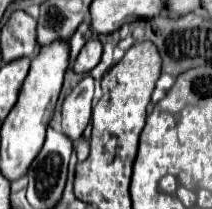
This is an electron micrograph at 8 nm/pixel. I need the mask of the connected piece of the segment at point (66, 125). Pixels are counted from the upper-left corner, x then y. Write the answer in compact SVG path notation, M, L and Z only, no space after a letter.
M85 75L63 101L63 133L71 141L77 141L83 135L91 119L91 101L93 101L93 77Z

